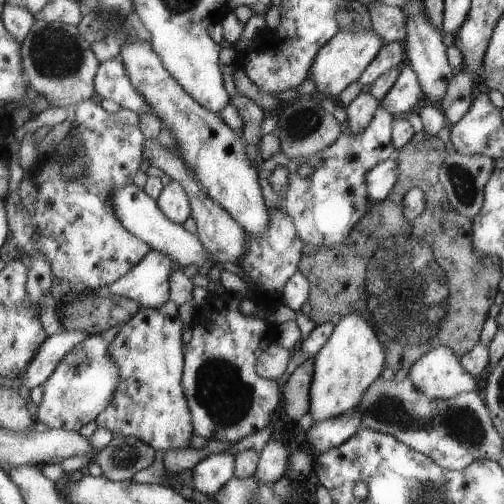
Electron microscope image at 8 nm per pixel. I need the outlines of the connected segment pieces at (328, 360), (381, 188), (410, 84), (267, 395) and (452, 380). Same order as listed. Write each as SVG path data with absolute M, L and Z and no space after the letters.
M349 313L339 321L321 352L314 358L315 379L311 387L310 413L314 421L324 421L354 411L366 391L387 367L387 350L376 335L369 317Z
M394 156L380 162L367 174L367 194L373 202L385 201L398 184L398 161Z
M409 65L401 71L394 87L379 105L397 116L416 110L424 102L424 98L424 90L418 81L418 76Z
M230 302L230 304L228 304L226 308L222 308L222 310L220 310L220 312L216 314L216 316L210 316L210 320L206 320L206 322L202 322L202 324L199 324L197 322L197 315L196 315L196 320L192 323L191 328L193 331L192 340L190 340L190 342L188 342L188 344L186 345L187 346L187 366L184 366L182 384L183 384L183 390L186 392L188 403L190 404L192 419L194 420L195 435L197 435L198 437L203 437L204 439L207 439L208 441L218 440L218 442L230 442L231 444L235 444L241 441L242 439L244 439L245 437L252 435L256 432L259 432L260 430L262 430L262 428L266 429L268 427L268 424L270 424L270 420L272 420L272 414L274 414L274 410L276 410L276 408L278 408L278 404L280 404L280 384L278 384L279 382L278 379L266 379L266 378L260 377L258 374L257 366L258 366L259 355L263 352L264 348L268 347L269 345L271 345L273 341L276 340L277 333L278 333L278 330L277 330L278 326L276 324L271 324L271 322L268 322L268 320L263 320L262 318L260 318L260 313L258 314L257 317L256 316L251 316L251 317L242 316L242 314L238 312L238 304L236 304L236 302Z
M443 345L424 354L408 376L430 399L450 399L478 388L478 380L468 373L462 359Z

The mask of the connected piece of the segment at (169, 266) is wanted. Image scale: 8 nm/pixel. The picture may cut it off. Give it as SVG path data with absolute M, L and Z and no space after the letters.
M156 250L148 252L147 257L136 264L129 274L112 285L96 290L99 295L123 295L139 304L140 308L160 307L170 301L169 277L173 269L180 268L166 254Z

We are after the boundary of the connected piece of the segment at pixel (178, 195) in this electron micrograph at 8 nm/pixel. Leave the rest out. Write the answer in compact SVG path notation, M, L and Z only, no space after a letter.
M175 179L166 184L160 197L156 199L156 203L168 218L180 225L183 225L192 215L191 200L188 199L187 192Z

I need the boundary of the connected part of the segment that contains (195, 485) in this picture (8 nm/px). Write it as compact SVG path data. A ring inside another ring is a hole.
M229 453L210 454L191 470L191 486L197 492L212 497L234 477L235 458Z

